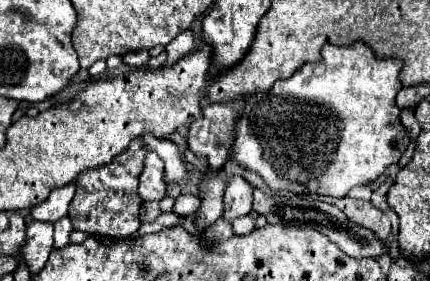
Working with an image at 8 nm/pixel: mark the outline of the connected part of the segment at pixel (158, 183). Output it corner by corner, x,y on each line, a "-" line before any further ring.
149,152
145,158
145,168
139,176
139,196
143,200
161,200
167,194
163,162
155,152

